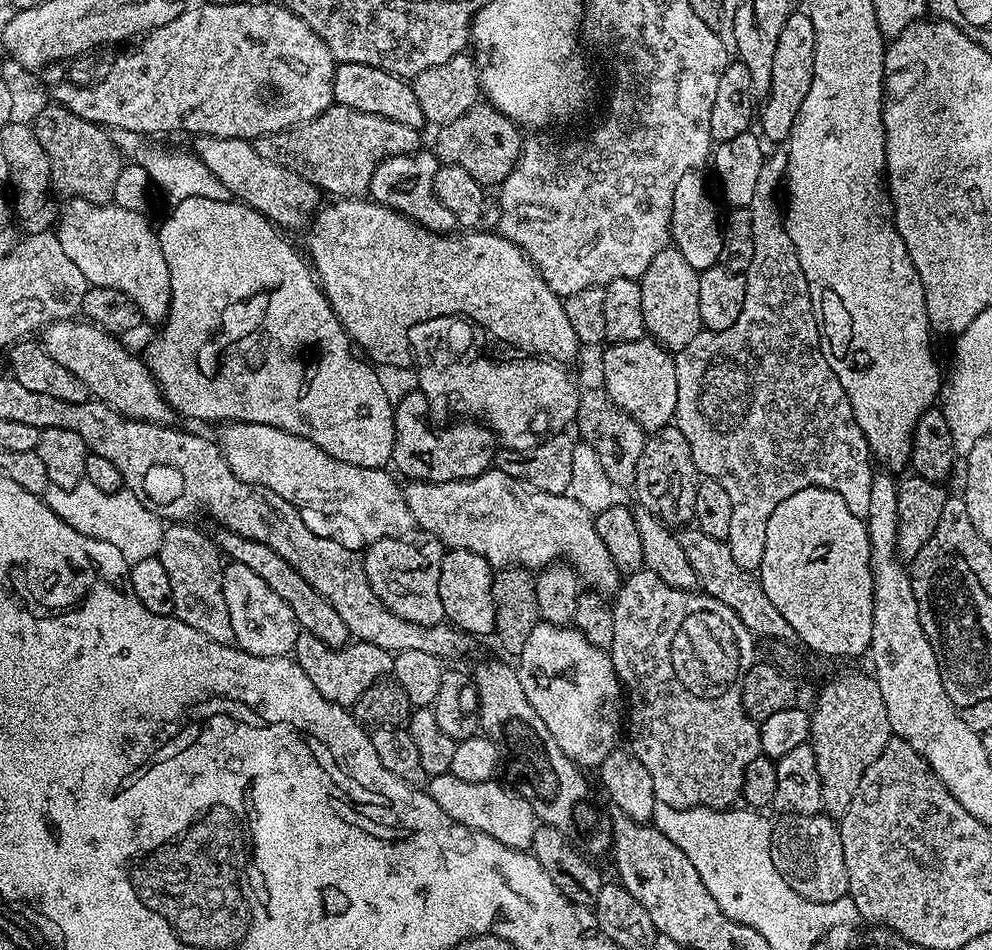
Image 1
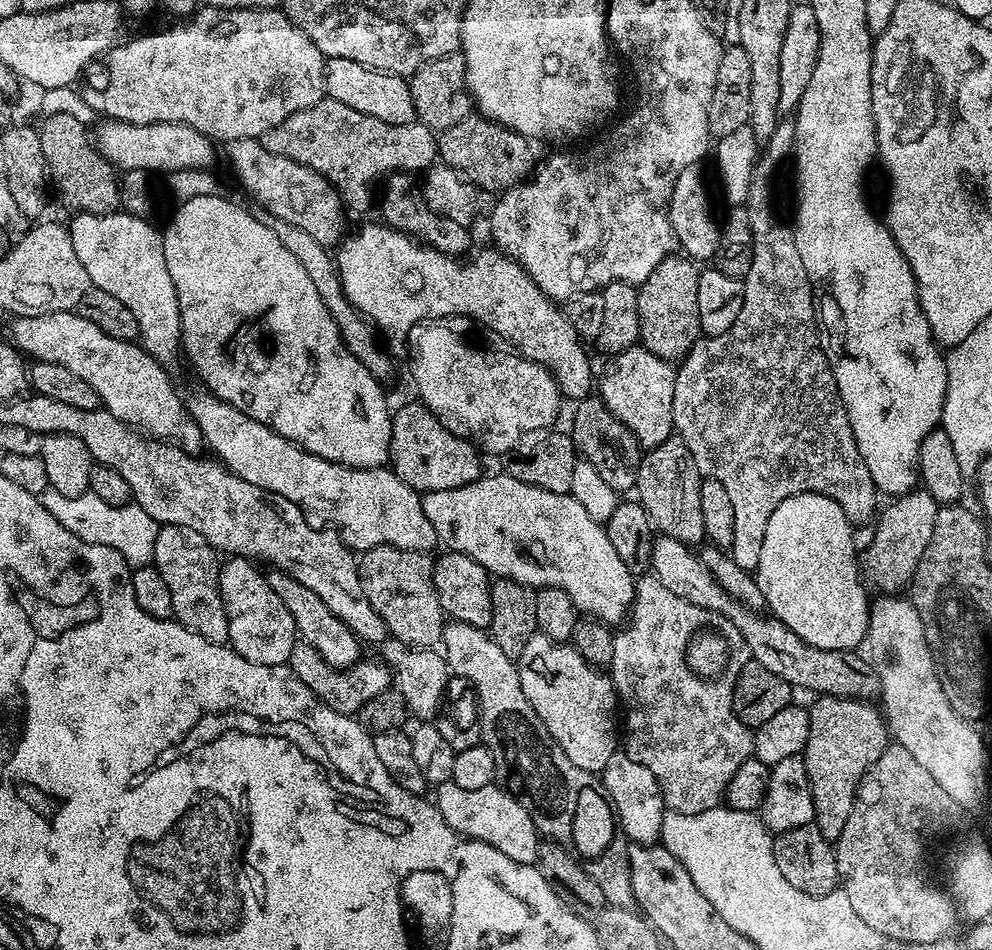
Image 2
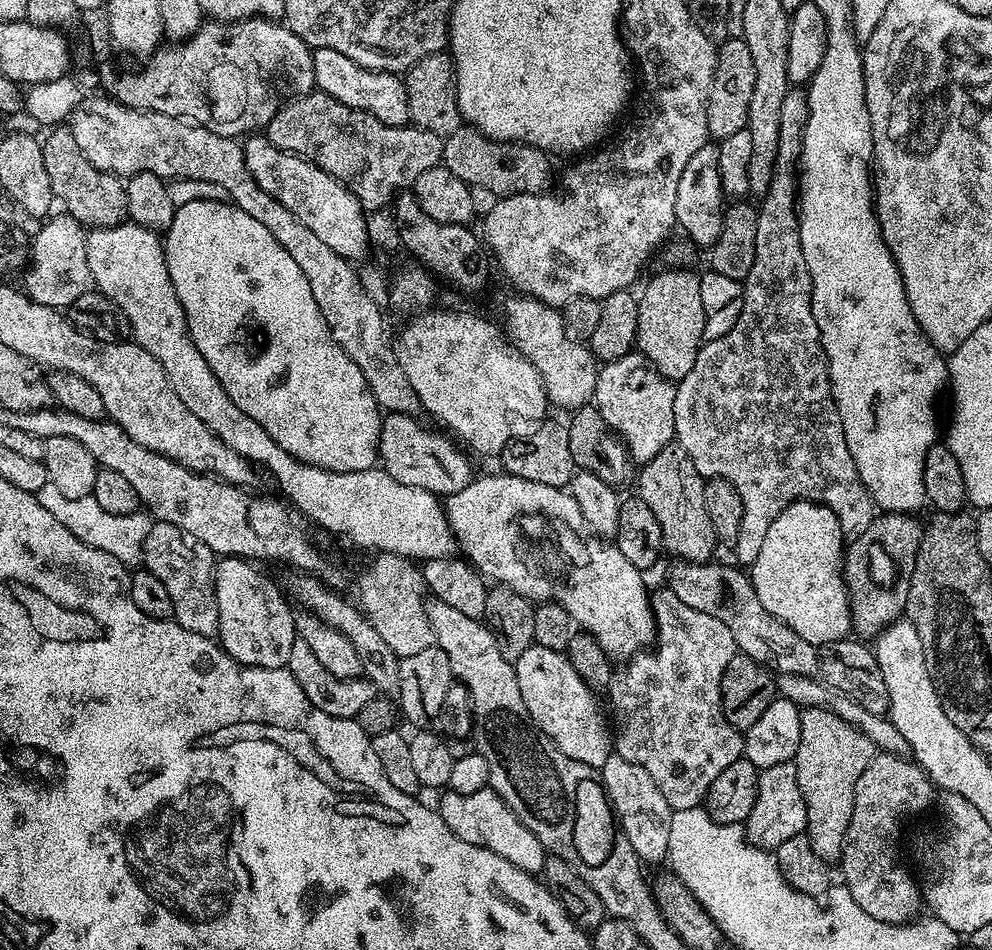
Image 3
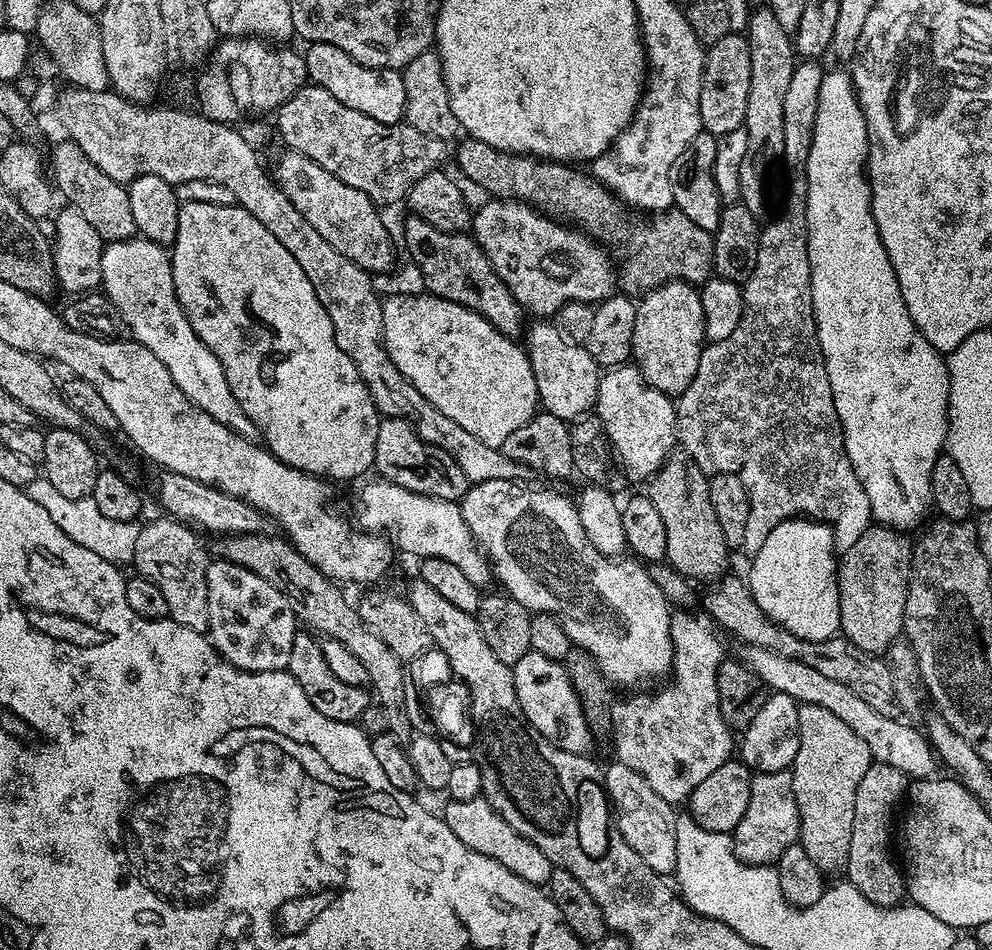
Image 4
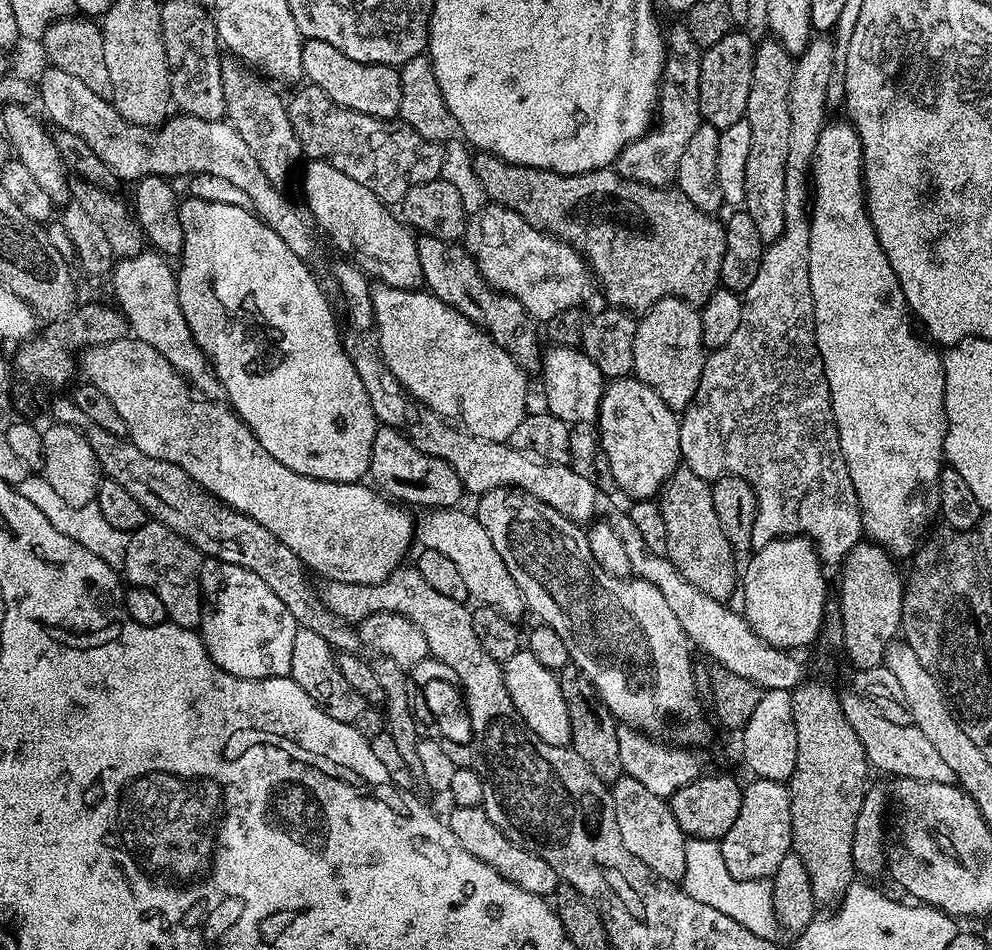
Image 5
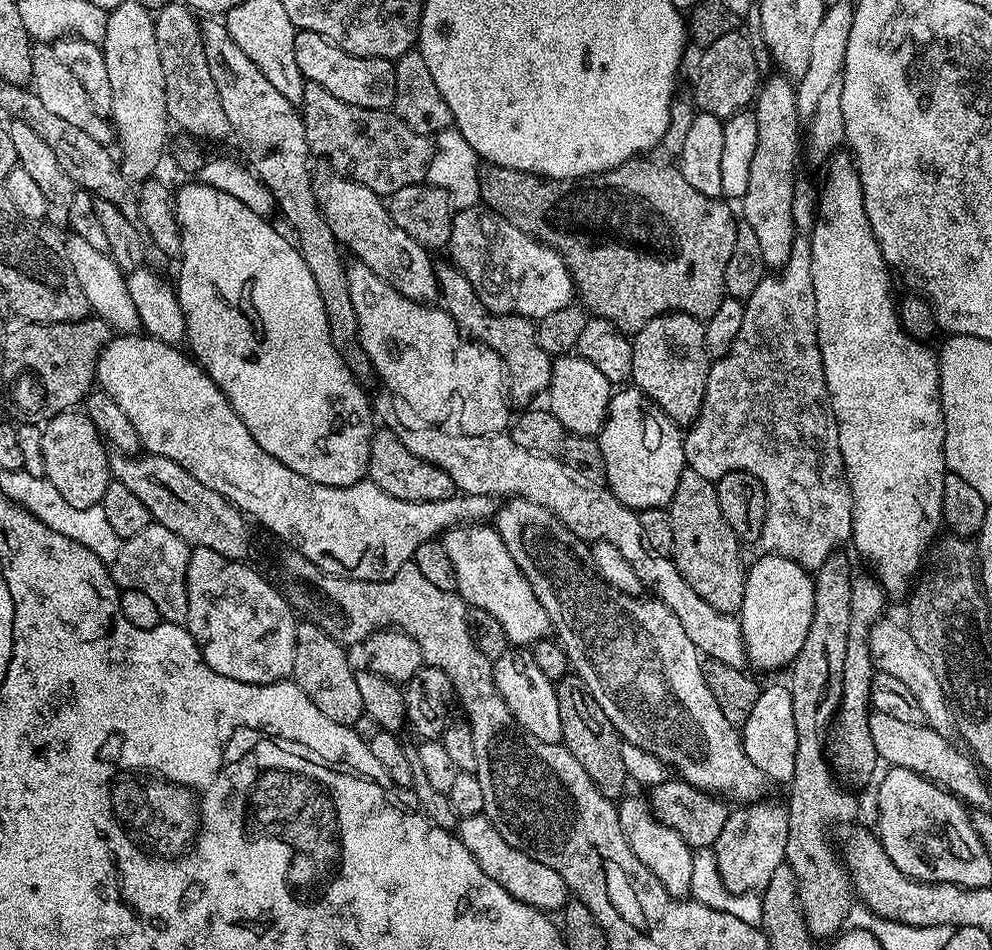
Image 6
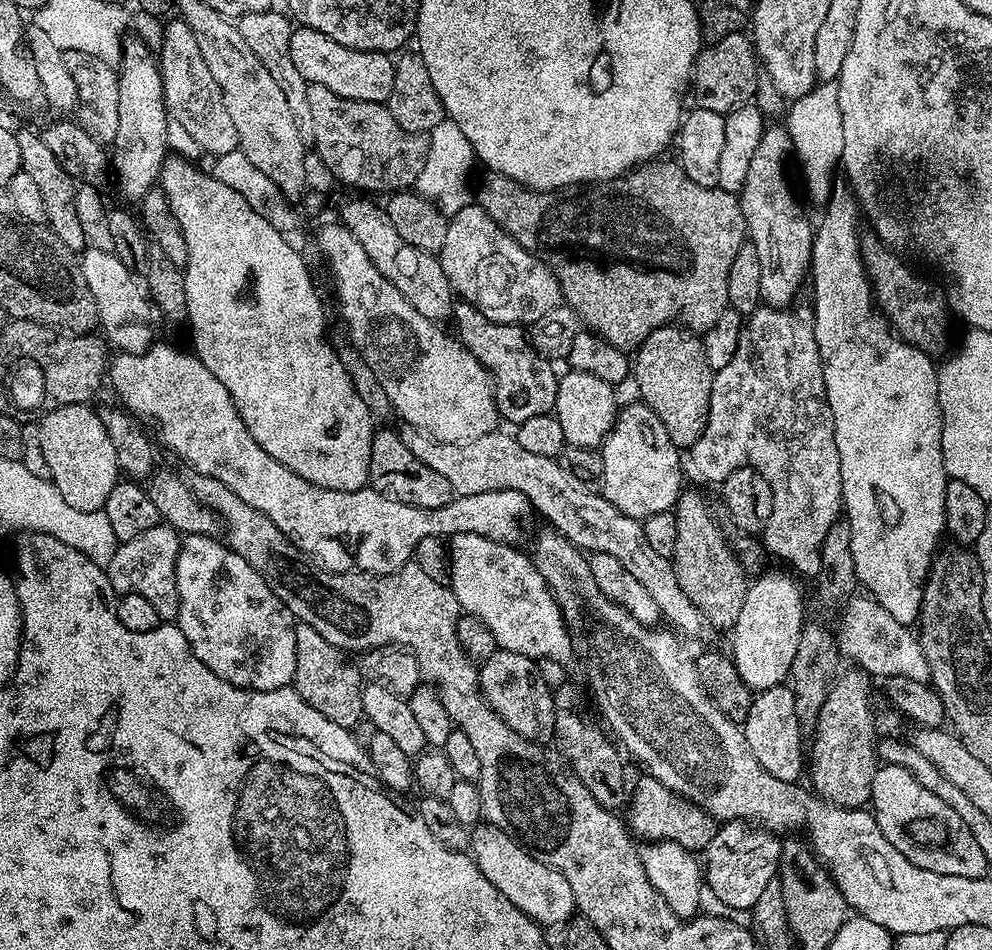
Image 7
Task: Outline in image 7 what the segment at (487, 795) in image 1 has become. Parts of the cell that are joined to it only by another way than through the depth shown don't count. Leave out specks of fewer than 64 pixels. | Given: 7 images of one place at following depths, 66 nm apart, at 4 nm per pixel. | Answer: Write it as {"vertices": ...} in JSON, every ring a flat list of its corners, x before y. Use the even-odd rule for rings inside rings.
{"vertices":[[481,822,471,829,470,855,473,862,486,874,489,882,494,882,518,910,535,920,541,926,557,924,563,926,572,919,576,912,574,894,570,890,570,882,562,878,562,874,556,868,546,866,538,862,524,849,510,834,506,834,498,826]]}

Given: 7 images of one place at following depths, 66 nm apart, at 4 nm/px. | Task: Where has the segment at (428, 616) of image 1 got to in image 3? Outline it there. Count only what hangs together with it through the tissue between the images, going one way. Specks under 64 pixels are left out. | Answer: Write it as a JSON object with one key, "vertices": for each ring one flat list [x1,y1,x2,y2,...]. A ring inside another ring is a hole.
{"vertices":[[382,552,373,557,360,576,360,611,367,616,374,629,378,630,379,637,399,658,419,654,421,650,433,647,436,632,430,626,421,565,409,560,407,556,399,556,393,552]]}

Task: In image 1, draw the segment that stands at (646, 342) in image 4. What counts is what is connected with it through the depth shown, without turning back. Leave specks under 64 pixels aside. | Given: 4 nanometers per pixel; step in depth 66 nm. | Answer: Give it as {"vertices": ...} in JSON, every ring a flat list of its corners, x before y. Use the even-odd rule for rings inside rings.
{"vertices":[[674,246,663,248,646,266,639,278,642,290,642,322,645,333,663,348,675,354,690,346,702,330,698,314,698,282,700,273]]}

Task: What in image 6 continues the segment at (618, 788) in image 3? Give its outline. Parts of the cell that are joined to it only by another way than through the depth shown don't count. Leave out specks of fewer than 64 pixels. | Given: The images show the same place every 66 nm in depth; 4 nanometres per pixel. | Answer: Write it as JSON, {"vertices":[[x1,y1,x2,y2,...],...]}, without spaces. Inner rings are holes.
{"vertices":[[625,795,618,804,618,818,624,831,624,837,630,842,630,850,634,850,634,858,666,886,666,890,671,896,687,897,690,893,690,878,694,875,693,849,670,826,662,823,654,813,652,813,651,803,640,796]]}

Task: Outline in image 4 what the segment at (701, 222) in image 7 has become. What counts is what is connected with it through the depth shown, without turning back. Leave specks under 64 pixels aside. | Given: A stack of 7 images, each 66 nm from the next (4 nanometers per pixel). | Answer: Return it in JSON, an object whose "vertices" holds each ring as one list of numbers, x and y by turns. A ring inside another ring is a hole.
{"vertices":[[471,138,461,139,456,146,459,175,469,176,478,182,478,186,482,186,489,197,531,204,545,216,579,228,593,240,611,249,614,256,616,251,618,284,625,293,643,294,669,280,683,280,685,284,700,286,713,275,713,233,690,222,686,214,669,210,657,212,651,218,640,218,644,220,632,220,633,209,621,197,605,188,595,176,583,176,576,172,580,170,575,167,519,152,503,152,494,146,486,146,486,142]]}

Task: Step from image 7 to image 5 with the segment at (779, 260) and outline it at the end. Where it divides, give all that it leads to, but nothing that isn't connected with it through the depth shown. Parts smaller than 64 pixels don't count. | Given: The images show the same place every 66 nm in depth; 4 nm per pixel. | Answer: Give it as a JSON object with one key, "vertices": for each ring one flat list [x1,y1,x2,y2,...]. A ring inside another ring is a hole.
{"vertices":[[771,38,756,44,754,78,744,111,750,122,750,155,746,161,746,194,743,207,754,218,765,242,778,238,784,225,786,202,786,154,790,150,790,78,794,78,794,56]]}

